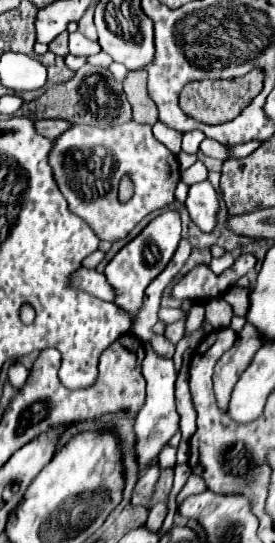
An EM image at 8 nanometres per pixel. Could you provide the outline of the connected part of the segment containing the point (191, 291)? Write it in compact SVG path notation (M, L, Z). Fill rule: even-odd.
M237 253L235 263L233 263L227 271L223 271L221 275L215 275L207 265L195 265L187 275L183 275L183 277L173 285L171 295L173 295L173 299L191 299L191 301L209 301L209 299L221 297L221 295L225 295L225 293L235 285L235 281L237 281L239 277L247 275L247 273L255 267L255 263L257 263L255 255L251 255L251 253Z

